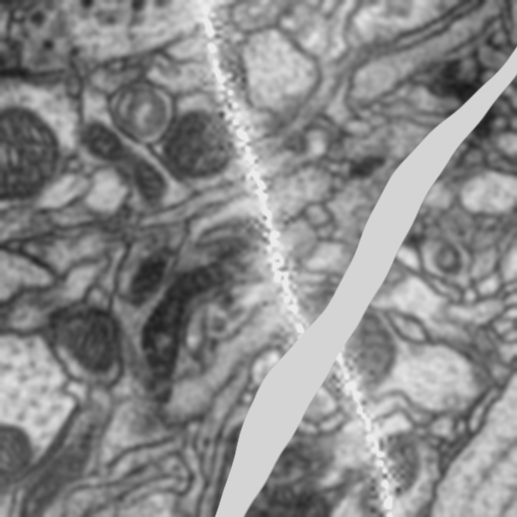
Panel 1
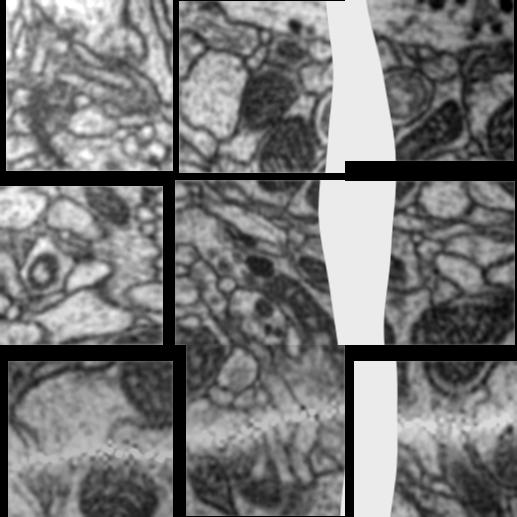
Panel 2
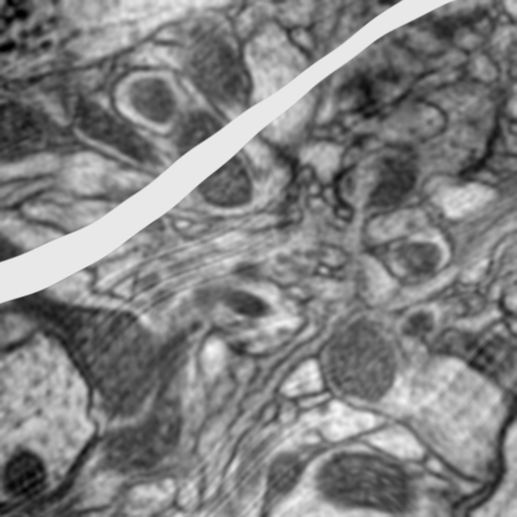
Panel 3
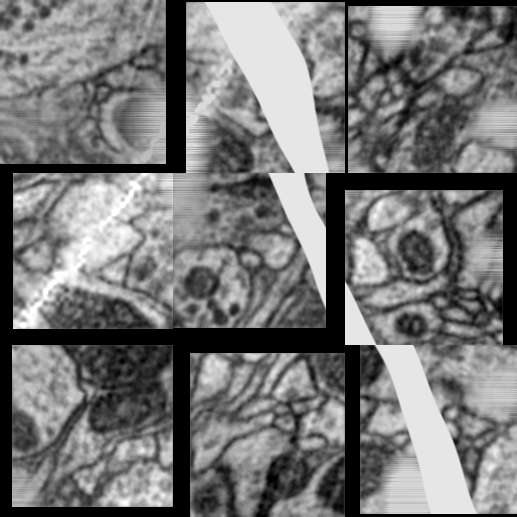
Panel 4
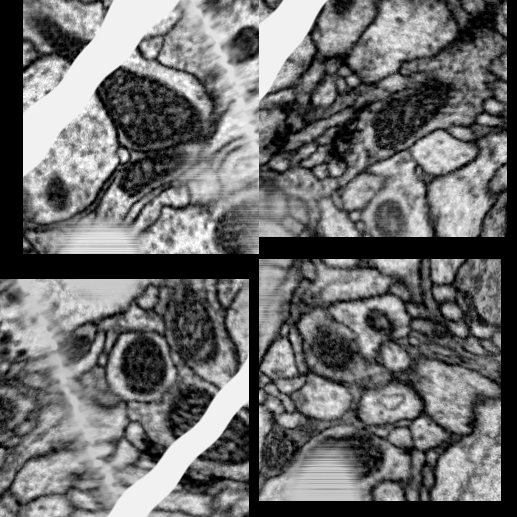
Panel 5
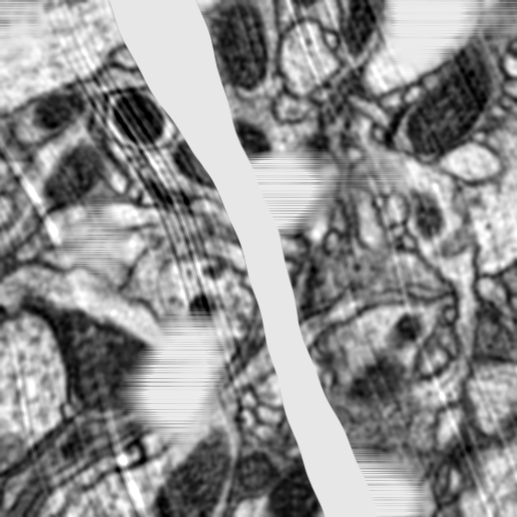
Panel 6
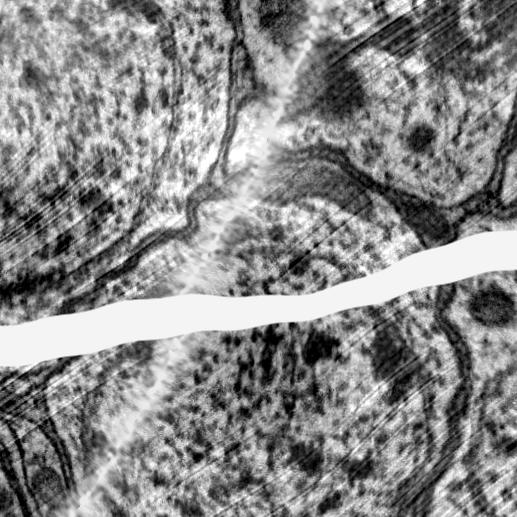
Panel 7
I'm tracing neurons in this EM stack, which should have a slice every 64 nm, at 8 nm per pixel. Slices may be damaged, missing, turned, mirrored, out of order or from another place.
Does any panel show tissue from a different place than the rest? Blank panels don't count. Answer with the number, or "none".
7

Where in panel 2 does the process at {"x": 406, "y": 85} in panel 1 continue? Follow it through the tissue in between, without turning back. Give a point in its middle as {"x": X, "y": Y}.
{"x": 138, "y": 119}

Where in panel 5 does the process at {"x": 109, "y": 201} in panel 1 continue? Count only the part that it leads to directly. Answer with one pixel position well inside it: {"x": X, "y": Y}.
{"x": 49, "y": 475}

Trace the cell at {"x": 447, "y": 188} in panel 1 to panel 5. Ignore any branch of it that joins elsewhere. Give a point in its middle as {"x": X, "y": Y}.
{"x": 361, "y": 190}

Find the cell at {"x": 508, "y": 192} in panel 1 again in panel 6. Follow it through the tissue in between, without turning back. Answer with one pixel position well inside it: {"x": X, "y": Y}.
{"x": 472, "y": 161}

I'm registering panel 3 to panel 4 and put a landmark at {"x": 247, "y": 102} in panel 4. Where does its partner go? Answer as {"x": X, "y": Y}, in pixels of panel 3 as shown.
{"x": 236, "y": 90}

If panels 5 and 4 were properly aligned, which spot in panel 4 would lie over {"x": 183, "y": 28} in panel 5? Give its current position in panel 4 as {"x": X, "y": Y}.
{"x": 151, "y": 247}

